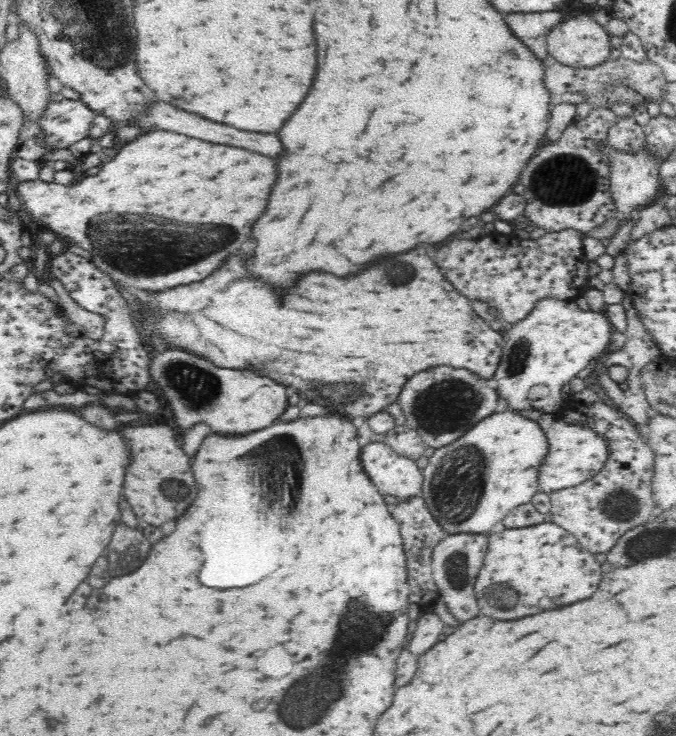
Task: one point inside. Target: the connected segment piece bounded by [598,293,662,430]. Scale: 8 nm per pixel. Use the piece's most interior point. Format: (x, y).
(621, 379)

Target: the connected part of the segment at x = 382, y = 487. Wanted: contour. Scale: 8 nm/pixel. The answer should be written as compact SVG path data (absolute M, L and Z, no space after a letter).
M372 442L362 448L360 460L362 460L363 469L368 474L369 479L383 496L395 496L397 499L407 499L421 494L423 483L423 472L416 465L413 459L405 458L398 454L393 448L390 448L384 442Z

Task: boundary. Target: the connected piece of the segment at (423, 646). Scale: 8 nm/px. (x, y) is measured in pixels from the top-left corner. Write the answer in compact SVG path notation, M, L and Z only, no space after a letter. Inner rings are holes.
M434 611L420 614L412 626L413 638L408 643L408 650L414 654L424 654L426 650L430 650L442 634L442 626L442 620Z

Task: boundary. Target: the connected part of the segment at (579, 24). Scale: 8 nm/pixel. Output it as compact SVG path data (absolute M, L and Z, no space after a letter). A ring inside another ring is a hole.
M578 14L578 18L571 18L554 26L548 33L547 42L550 56L560 64L577 69L592 68L610 58L610 34L602 24L602 17Z

